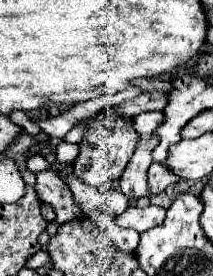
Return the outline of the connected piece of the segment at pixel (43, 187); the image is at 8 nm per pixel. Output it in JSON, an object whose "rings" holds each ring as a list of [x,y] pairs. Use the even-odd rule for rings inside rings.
{"rings":[[[52,169],[38,172],[36,193],[42,203],[48,203],[54,207],[56,219],[60,225],[82,215],[82,211],[76,207],[76,203],[72,199],[72,191],[66,187],[66,183]]]}

